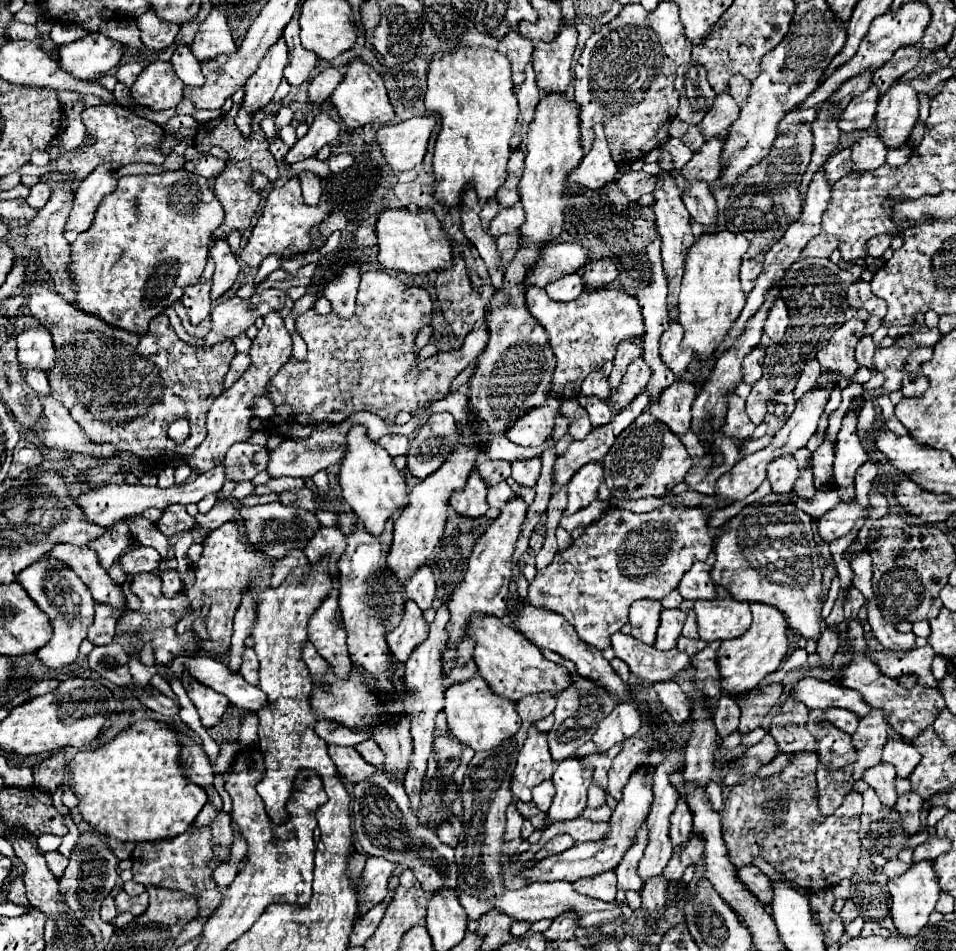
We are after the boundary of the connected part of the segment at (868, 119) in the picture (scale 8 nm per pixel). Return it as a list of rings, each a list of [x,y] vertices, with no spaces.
[[[872,85],[868,87],[868,91],[864,91],[864,95],[858,95],[848,103],[838,123],[840,131],[856,131],[872,127],[876,103],[878,103],[878,87]]]

